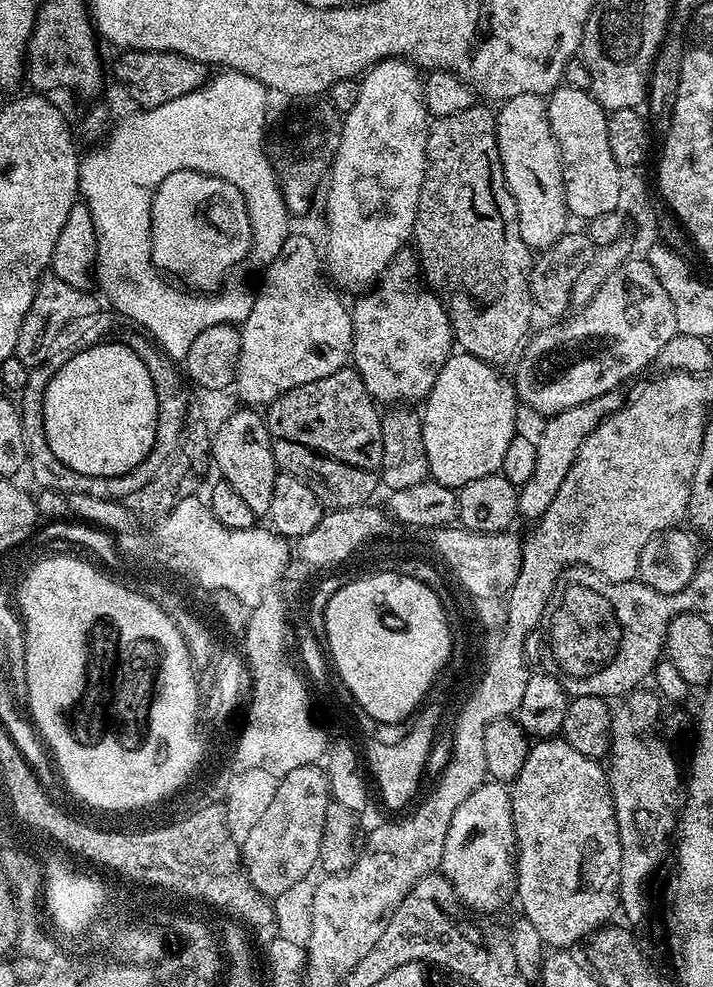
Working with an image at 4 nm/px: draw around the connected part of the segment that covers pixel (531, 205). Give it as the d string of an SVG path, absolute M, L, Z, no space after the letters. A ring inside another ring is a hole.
M518 94L518 98L503 101L496 112L496 141L508 189L518 206L518 226L522 242L526 242L526 246L533 250L553 248L564 237L564 233L569 231L570 213L564 193L564 166L560 163L556 136L550 130L547 99L538 94Z

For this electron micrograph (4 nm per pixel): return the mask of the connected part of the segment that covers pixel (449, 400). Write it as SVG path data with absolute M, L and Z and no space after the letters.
M457 351L444 363L438 378L434 378L430 394L423 401L422 442L426 446L428 474L433 481L444 487L458 490L466 486L466 482L474 482L474 478L486 478L486 474L500 472L502 458L512 439L518 435L516 389L496 372L499 371L493 365L474 358L469 352Z

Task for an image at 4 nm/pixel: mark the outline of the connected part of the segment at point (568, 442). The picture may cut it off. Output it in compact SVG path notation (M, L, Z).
M615 388L606 394L598 394L598 398L590 398L590 402L570 406L543 421L544 429L541 430L540 436L535 437L538 459L534 461L534 474L530 482L521 484L518 488L519 515L523 519L525 516L526 519L532 520L531 522L536 522L542 514L546 514L550 502L554 502L554 494L558 494L562 482L566 482L566 474L570 474L570 466L582 442L607 416L624 407L626 396L622 393L620 388Z

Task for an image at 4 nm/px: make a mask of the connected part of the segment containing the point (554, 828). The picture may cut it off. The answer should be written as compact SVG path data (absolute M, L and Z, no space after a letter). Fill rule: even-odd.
M540 738L529 747L526 766L511 785L510 795L518 849L514 892L518 900L520 896L519 911L534 924L549 949L571 949L571 944L587 941L597 928L609 923L620 903L622 846L608 773L562 738Z

